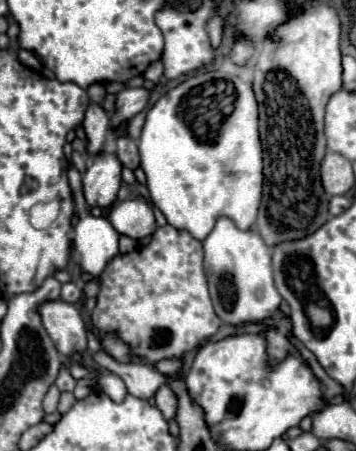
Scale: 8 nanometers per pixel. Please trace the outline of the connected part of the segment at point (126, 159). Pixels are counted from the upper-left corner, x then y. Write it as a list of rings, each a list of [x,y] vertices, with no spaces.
[[[119,137],[117,139],[117,149],[115,149],[117,159],[127,165],[129,169],[135,169],[139,165],[139,151],[135,141],[131,141],[129,137]]]

